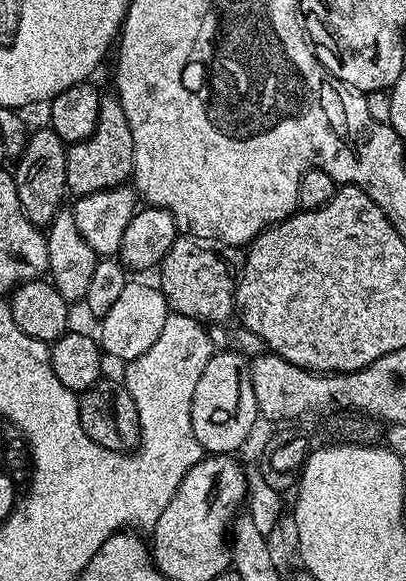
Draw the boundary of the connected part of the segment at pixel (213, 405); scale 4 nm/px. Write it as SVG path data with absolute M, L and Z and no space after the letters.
M230 348L214 353L211 360L207 360L207 368L203 368L203 376L199 376L199 384L195 384L195 396L191 396L191 428L195 432L195 440L199 440L202 451L206 455L227 454L236 455L237 449L249 438L249 433L259 423L255 388L251 380L250 359Z

